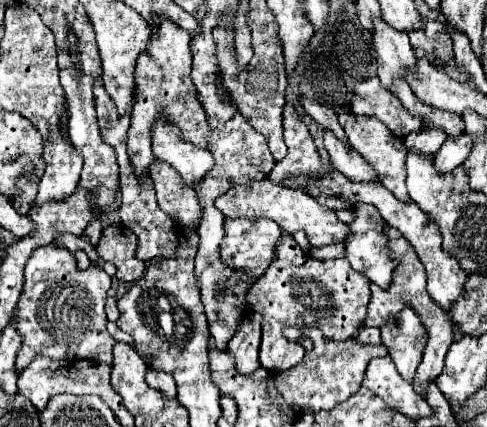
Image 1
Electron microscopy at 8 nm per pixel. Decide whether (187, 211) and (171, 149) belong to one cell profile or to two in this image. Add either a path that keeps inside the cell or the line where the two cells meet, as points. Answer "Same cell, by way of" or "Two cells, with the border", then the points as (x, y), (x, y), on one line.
Two cells, with the border (155, 160), (167, 163), (178, 172), (186, 187), (194, 188)

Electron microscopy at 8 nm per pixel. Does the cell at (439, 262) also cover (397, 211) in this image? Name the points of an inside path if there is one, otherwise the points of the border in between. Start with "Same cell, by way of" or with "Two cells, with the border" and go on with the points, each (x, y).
Same cell, by way of (414, 240)

